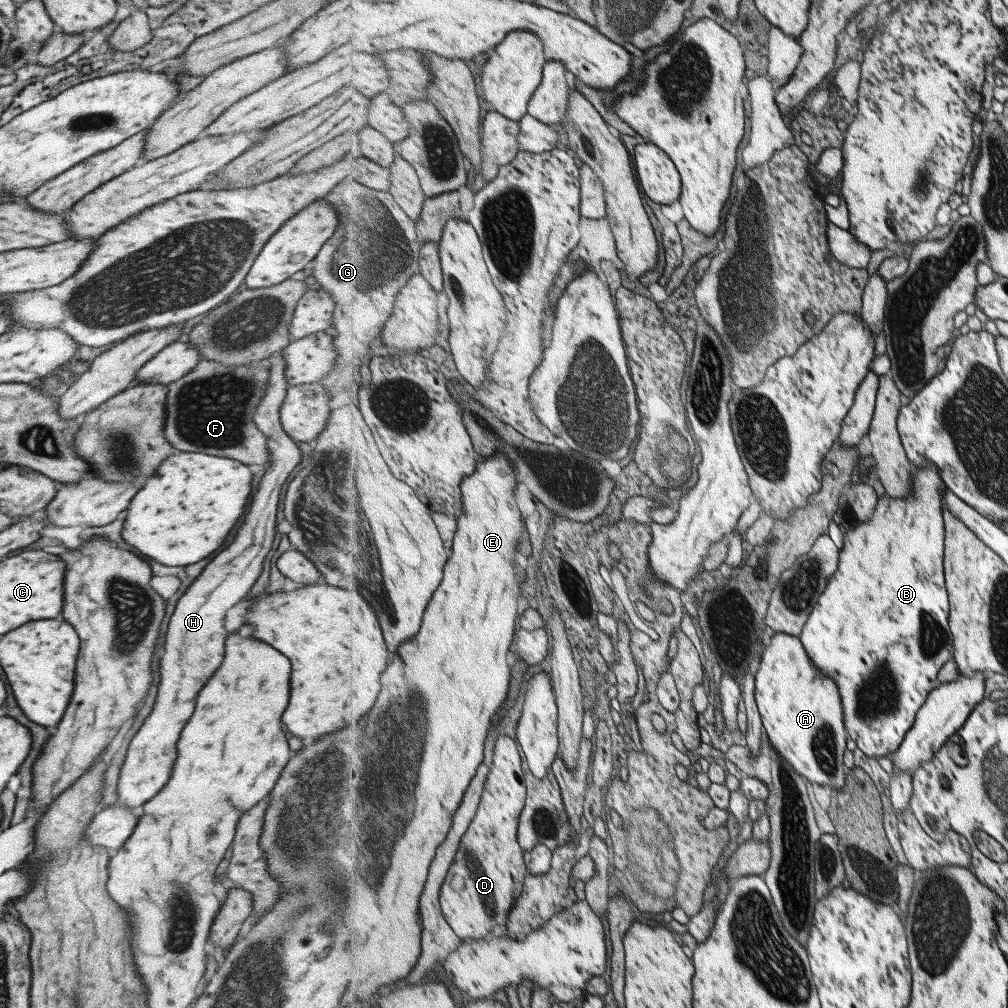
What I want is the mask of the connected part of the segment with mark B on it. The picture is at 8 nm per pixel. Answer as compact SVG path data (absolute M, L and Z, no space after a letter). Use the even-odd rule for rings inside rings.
M928 462L928 466L917 467L918 473L913 475L914 488L911 495L903 499L895 499L886 495L879 498L876 513L873 518L858 525L844 533L843 548L840 556L839 570L830 578L826 591L817 601L809 620L804 626L801 640L805 652L815 664L815 667L825 676L832 678L839 687L839 696L841 704L845 706L847 714L847 730L853 736L853 740L859 744L859 748L871 757L891 757L897 753L899 747L906 740L906 734L914 728L916 717L919 710L926 704L927 698L936 688L942 685L939 682L939 672L941 668L954 658L954 640L950 627L950 594L946 585L946 524L943 524L943 509L945 508L945 481L941 478L940 470Z

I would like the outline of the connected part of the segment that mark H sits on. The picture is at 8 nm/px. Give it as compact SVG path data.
M283 356L279 362L271 364L267 388L263 398L252 414L253 425L263 435L267 443L268 467L261 475L257 488L251 494L247 512L233 534L231 544L227 544L211 562L205 565L194 581L175 603L170 619L167 621L163 655L159 660L159 684L151 712L131 737L118 774L116 802L127 808L139 809L153 798L169 780L177 754L176 744L181 729L194 711L195 696L207 679L217 670L222 661L224 641L228 632L223 628L225 612L245 598L248 590L257 580L262 560L275 537L275 510L281 484L286 481L294 468L301 462L301 451L295 442L281 430L278 419L287 392L283 372Z

